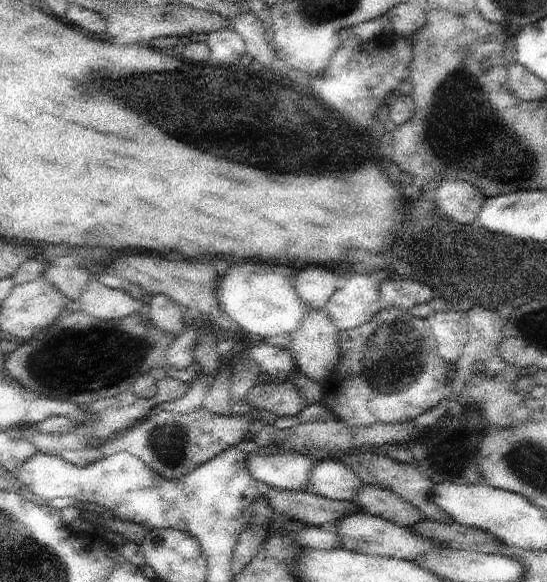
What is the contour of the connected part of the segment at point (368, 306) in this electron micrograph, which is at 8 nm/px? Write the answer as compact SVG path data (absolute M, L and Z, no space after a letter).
M368 275L341 282L324 309L340 333L368 323L383 308L378 283Z

